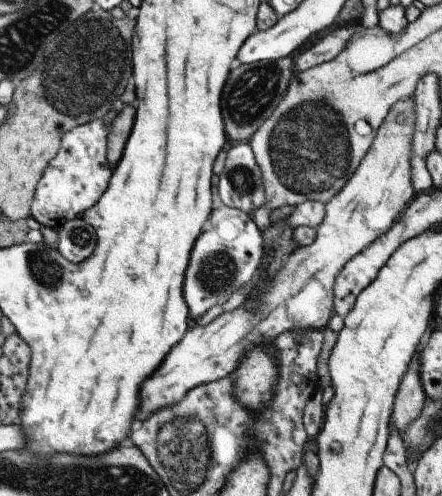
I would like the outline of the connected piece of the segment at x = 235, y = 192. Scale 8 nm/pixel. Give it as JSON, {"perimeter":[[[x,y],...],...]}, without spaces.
{"perimeter":[[[238,142],[226,152],[224,170],[218,178],[216,190],[222,204],[248,214],[266,202],[260,168],[254,162],[248,143]]]}

